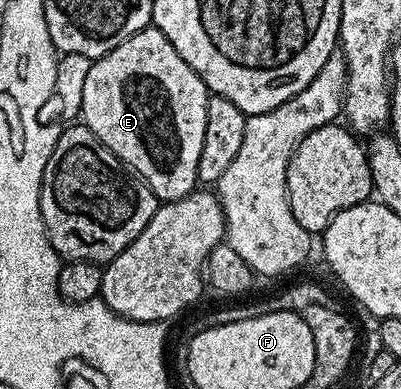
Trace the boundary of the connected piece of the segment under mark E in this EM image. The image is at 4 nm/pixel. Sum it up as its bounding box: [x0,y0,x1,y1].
[80,26,211,201]

